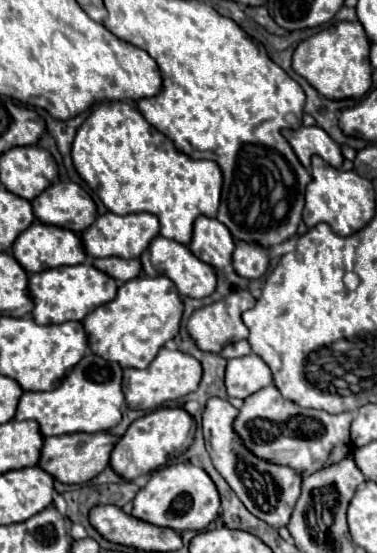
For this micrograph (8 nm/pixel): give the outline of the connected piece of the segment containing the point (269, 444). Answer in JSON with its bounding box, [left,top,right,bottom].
[235,385,353,477]

